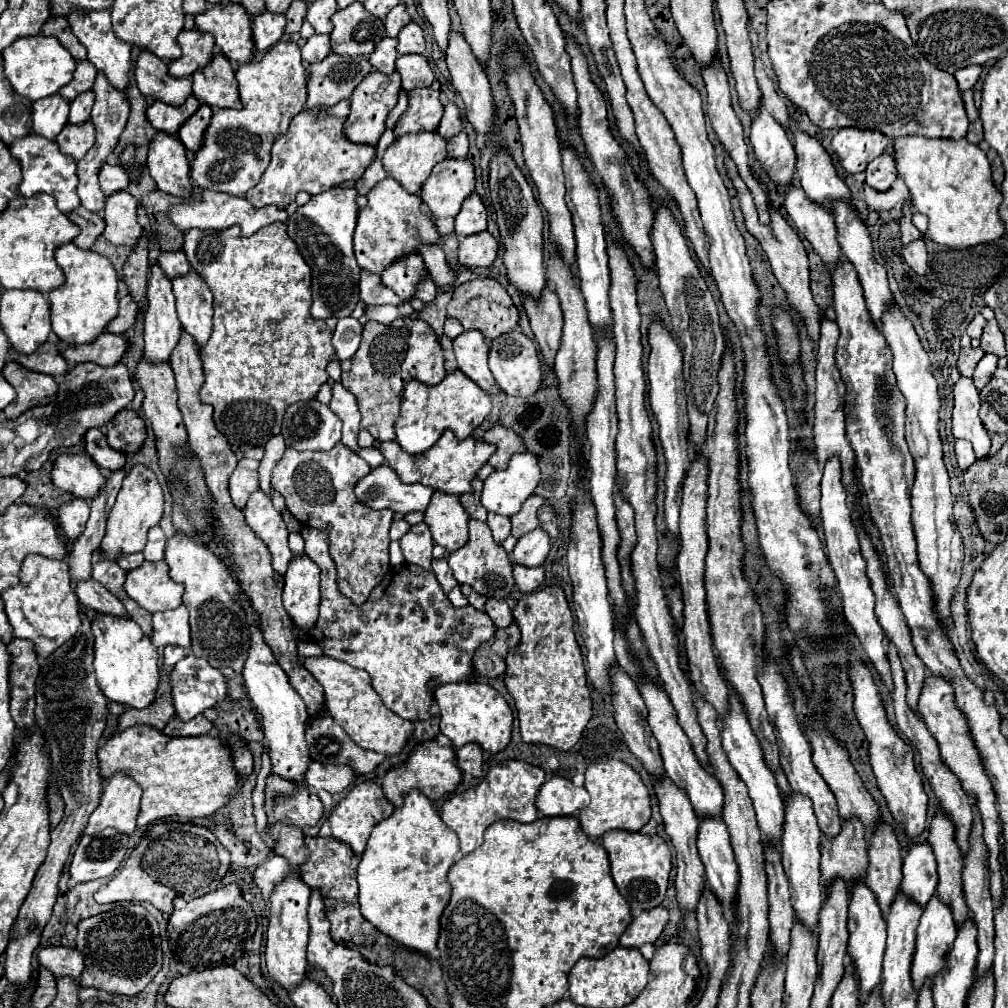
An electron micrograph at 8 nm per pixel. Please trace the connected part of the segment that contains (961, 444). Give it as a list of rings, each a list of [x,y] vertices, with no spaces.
[[[958,439],[958,441],[956,441],[954,451],[956,451],[958,465],[960,465],[960,469],[962,469],[962,471],[964,471],[964,469],[968,469],[968,467],[976,461],[976,455],[974,455],[974,451],[972,451],[972,445],[970,445],[966,439]]]

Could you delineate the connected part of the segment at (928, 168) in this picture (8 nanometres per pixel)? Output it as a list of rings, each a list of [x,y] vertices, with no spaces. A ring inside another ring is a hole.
[[[906,135],[894,139],[894,159],[898,173],[906,187],[910,189],[912,207],[918,213],[928,215],[930,227],[926,235],[950,249],[966,249],[978,243],[992,243],[1004,233],[1004,225],[998,217],[998,205],[1002,203],[1002,193],[994,187],[990,177],[990,163],[986,153],[978,147],[968,143],[968,139],[930,139],[922,135]]]

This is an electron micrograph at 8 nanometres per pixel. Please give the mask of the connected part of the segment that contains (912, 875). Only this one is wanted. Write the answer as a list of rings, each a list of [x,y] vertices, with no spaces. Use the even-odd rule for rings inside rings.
[[[930,845],[912,847],[904,857],[902,871],[904,871],[904,879],[900,885],[902,893],[908,895],[920,907],[926,907],[938,885],[936,861]]]

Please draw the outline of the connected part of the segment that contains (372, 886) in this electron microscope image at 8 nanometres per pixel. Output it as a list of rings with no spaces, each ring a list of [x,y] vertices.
[[[412,789],[402,807],[396,807],[394,813],[380,821],[368,839],[366,851],[360,857],[358,865],[358,887],[360,887],[360,911],[362,915],[378,927],[384,935],[396,939],[404,947],[428,953],[430,957],[438,959],[438,931],[440,931],[440,915],[450,899],[450,883],[446,881],[446,873],[450,865],[454,863],[456,853],[460,851],[458,847],[458,835],[452,833],[440,819],[438,811],[434,809],[432,801],[418,789]]]

